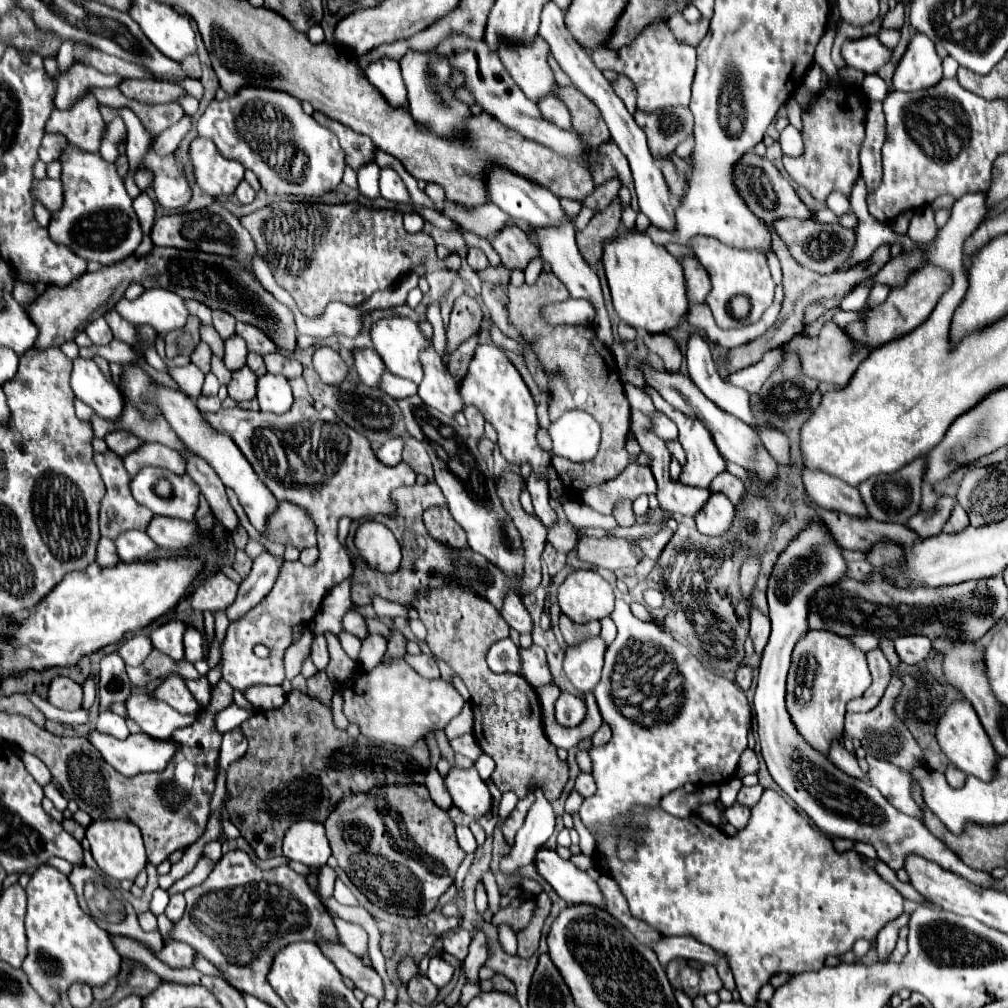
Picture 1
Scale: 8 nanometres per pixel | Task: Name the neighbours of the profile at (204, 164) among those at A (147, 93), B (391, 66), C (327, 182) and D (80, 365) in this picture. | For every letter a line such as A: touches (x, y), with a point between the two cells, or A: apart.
A: apart
B: apart
C: touches (221, 153)
D: apart

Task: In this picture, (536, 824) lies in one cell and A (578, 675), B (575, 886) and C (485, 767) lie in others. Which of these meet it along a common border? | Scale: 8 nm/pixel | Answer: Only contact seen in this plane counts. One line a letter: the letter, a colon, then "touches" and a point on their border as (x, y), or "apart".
A: apart
B: touches (536, 853)
C: apart

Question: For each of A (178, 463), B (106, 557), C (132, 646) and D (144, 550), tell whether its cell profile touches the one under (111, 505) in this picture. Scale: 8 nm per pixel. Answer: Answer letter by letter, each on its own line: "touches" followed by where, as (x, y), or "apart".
A: touches (126, 468)
B: touches (107, 537)
C: apart
D: touches (129, 529)

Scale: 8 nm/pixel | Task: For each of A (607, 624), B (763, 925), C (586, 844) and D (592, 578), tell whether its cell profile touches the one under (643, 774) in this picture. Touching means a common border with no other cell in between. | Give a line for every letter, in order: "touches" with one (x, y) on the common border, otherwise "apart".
A: touches (615, 630)
B: touches (641, 804)
C: touches (582, 821)
D: touches (613, 608)

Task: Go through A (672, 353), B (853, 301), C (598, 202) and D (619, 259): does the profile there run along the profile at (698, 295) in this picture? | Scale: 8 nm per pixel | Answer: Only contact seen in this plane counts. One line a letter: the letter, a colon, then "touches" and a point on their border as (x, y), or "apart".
A: apart
B: apart
C: apart
D: touches (685, 282)

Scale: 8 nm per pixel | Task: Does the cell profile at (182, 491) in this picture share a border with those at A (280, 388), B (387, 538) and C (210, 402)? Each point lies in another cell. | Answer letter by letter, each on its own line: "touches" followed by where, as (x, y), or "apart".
A: apart
B: apart
C: apart

